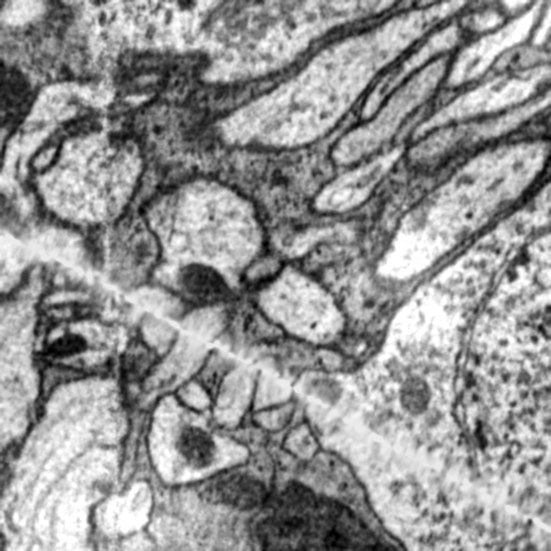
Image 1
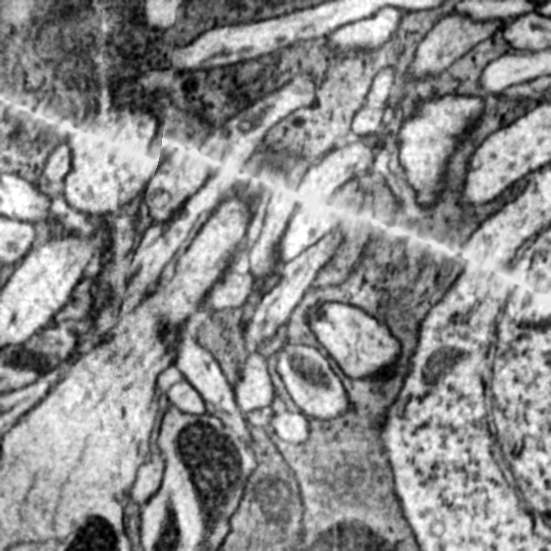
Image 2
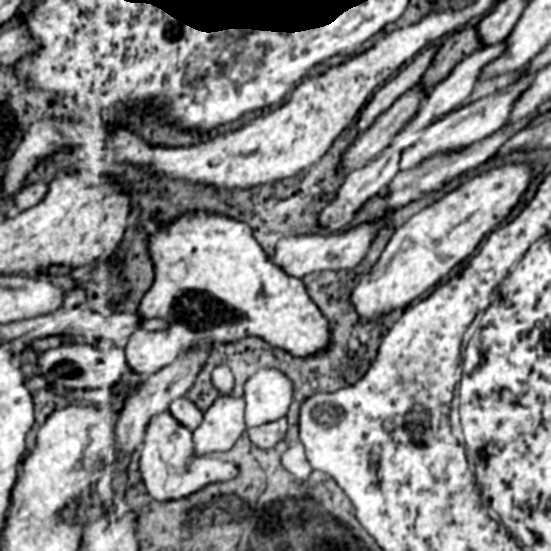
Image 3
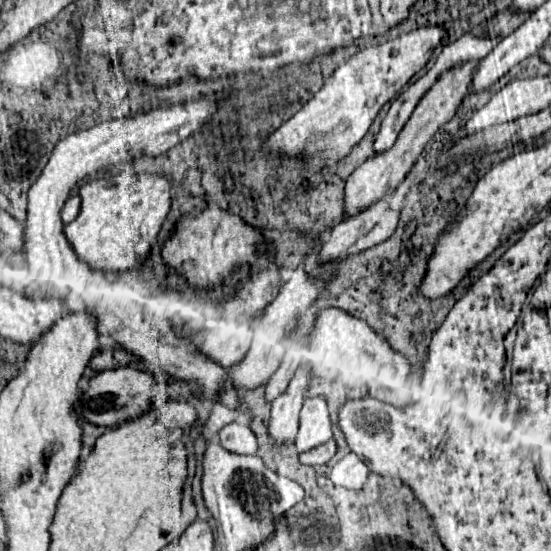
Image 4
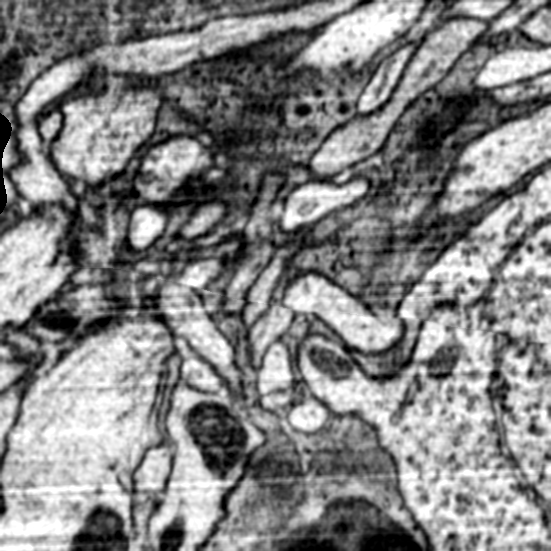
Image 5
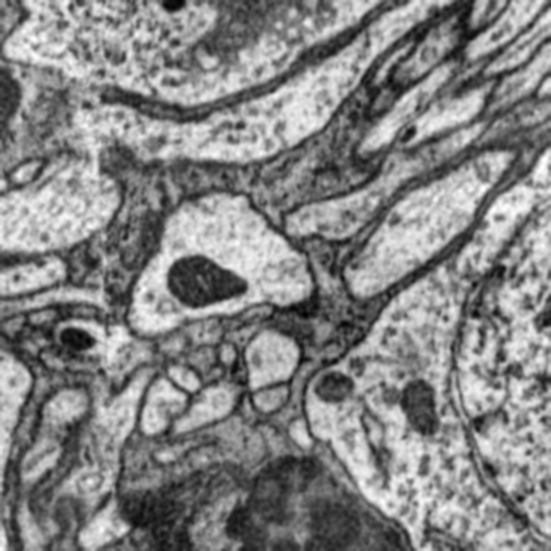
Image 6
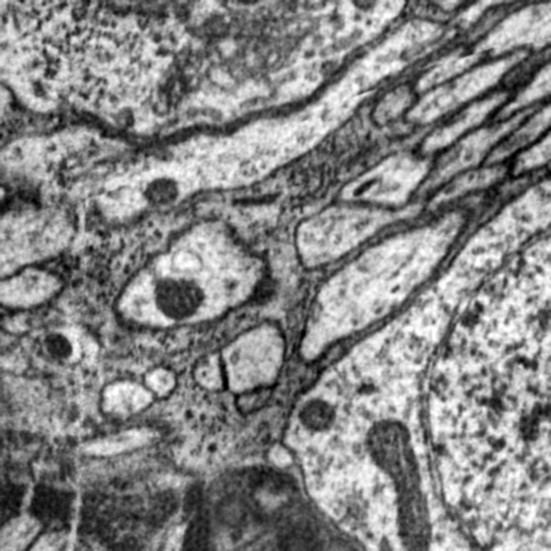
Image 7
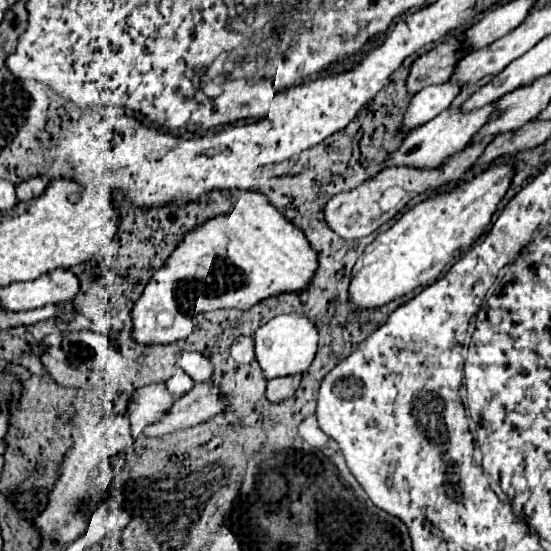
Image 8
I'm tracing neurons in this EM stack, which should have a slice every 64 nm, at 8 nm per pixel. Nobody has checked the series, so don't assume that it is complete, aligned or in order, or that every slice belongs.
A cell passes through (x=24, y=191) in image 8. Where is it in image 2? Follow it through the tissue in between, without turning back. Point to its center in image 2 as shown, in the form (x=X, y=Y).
(x=57, y=166)

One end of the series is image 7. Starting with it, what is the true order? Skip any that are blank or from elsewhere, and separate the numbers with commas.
7, 8, 6, 3, 1, 4, 5, 2

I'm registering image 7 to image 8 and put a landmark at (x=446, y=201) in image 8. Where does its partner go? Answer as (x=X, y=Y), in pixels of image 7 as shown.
(x=414, y=229)

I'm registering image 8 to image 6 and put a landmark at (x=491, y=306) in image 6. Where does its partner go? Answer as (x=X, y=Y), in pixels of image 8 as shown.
(x=503, y=311)

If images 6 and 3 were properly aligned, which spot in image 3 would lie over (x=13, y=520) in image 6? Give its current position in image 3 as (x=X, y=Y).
(x=13, y=549)

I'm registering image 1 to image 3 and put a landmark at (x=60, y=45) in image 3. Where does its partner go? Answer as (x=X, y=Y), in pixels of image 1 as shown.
(x=74, y=13)

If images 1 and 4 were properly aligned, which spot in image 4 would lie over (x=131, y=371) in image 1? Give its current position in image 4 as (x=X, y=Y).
(x=177, y=417)

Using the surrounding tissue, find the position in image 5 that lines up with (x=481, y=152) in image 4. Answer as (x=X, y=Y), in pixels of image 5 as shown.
(x=466, y=118)

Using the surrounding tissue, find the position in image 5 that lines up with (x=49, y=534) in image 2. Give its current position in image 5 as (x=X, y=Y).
(x=62, y=494)

